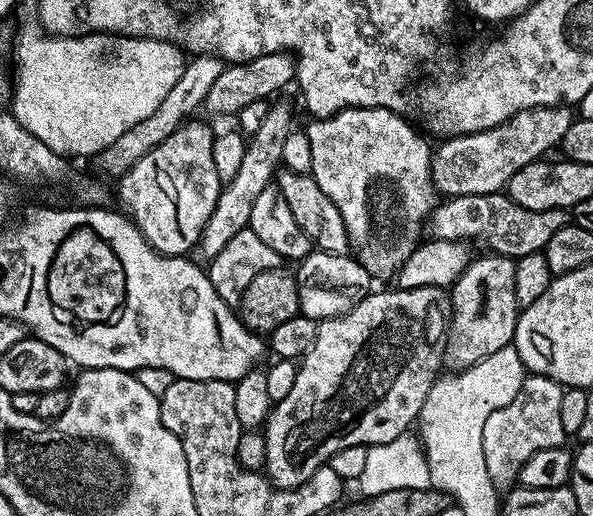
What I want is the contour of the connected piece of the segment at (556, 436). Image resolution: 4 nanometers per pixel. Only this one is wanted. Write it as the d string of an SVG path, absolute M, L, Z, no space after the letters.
M527 374L526 379L520 385L520 393L516 393L516 397L512 397L512 401L508 401L508 405L504 405L504 409L496 409L496 413L492 413L492 417L488 417L488 421L484 421L484 465L488 465L488 477L492 481L492 485L497 488L499 492L505 493L518 483L520 469L524 465L524 461L528 461L528 457L532 457L532 453L540 453L540 449L560 447L567 442L568 435L564 431L563 422L560 421L560 401L563 390L564 388L561 383L552 381L546 375Z

